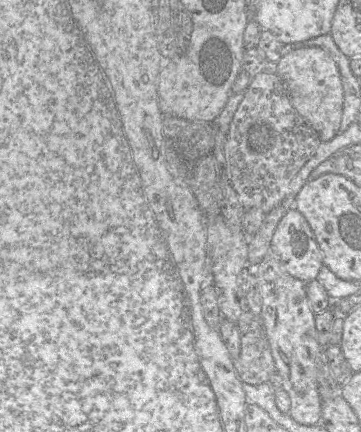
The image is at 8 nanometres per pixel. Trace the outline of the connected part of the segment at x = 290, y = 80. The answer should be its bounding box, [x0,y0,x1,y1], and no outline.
[277,47,343,142]

